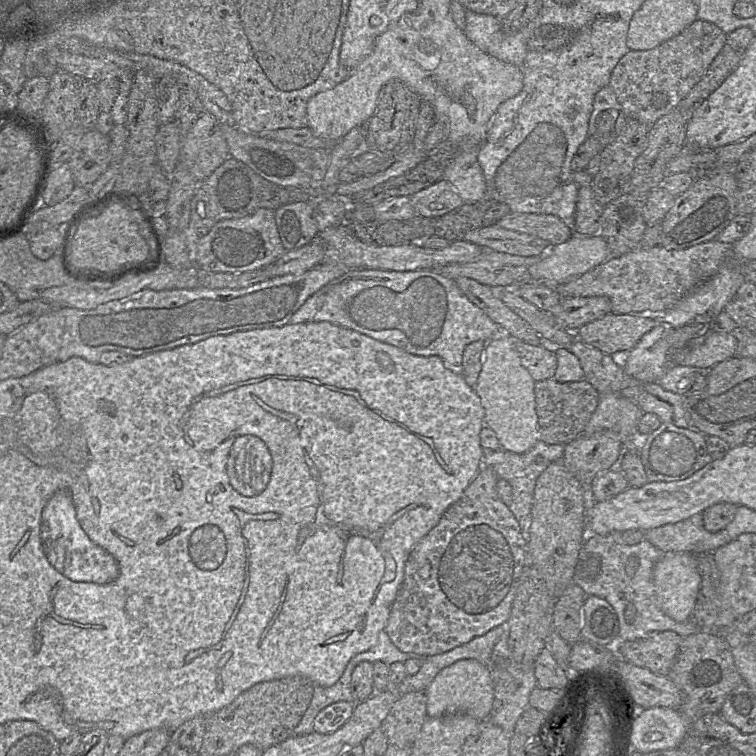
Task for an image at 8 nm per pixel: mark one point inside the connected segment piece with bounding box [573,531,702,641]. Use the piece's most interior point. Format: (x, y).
(625, 581)

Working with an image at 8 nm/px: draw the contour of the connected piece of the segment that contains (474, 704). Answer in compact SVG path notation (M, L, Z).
M461 659L443 668L424 691L427 697L427 717L468 715L477 720L489 718L493 704L493 685L489 669L474 659Z

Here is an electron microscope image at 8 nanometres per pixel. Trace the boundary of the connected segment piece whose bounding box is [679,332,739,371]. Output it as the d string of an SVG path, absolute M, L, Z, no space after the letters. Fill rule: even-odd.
M712 332L703 344L688 353L679 366L709 371L716 364L735 357L738 345L739 341L735 335Z

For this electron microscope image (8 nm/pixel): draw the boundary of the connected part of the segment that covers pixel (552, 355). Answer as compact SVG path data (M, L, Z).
M517 338L514 340L514 349L520 357L521 364L528 370L535 382L554 377L557 369L556 352Z

